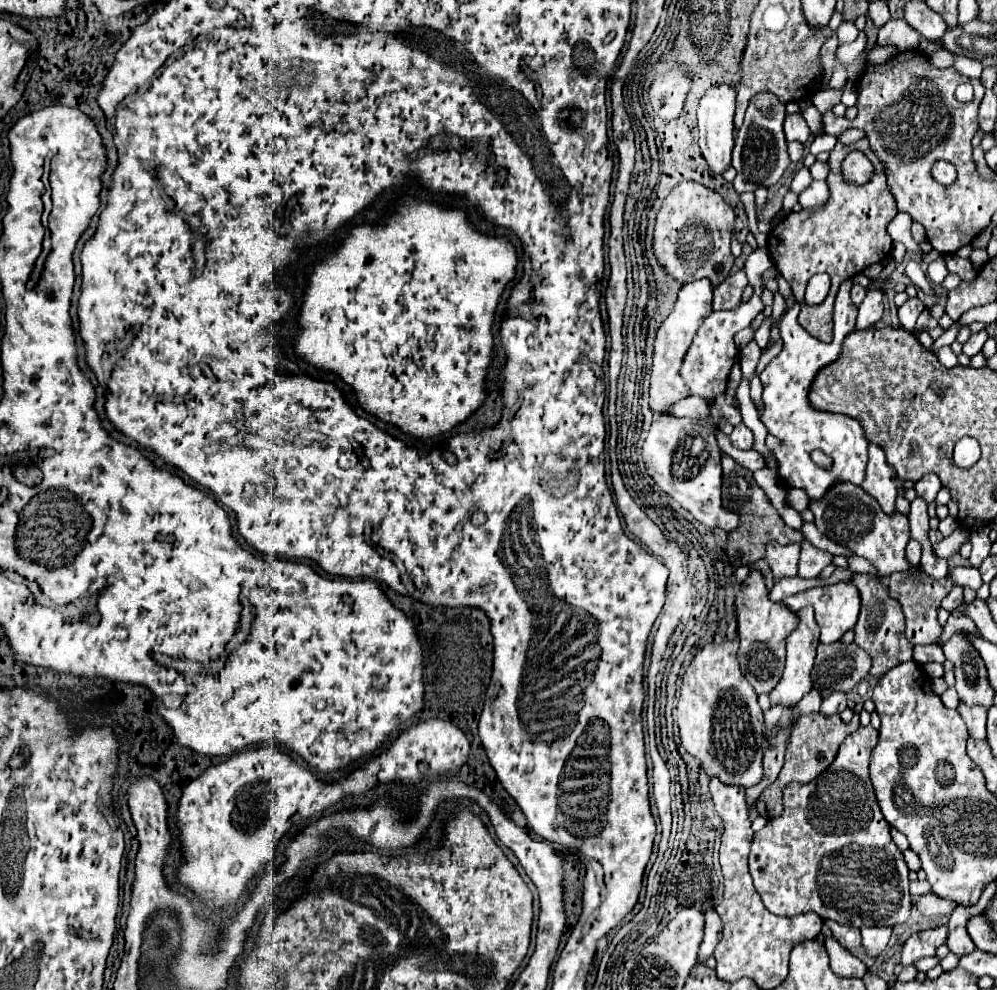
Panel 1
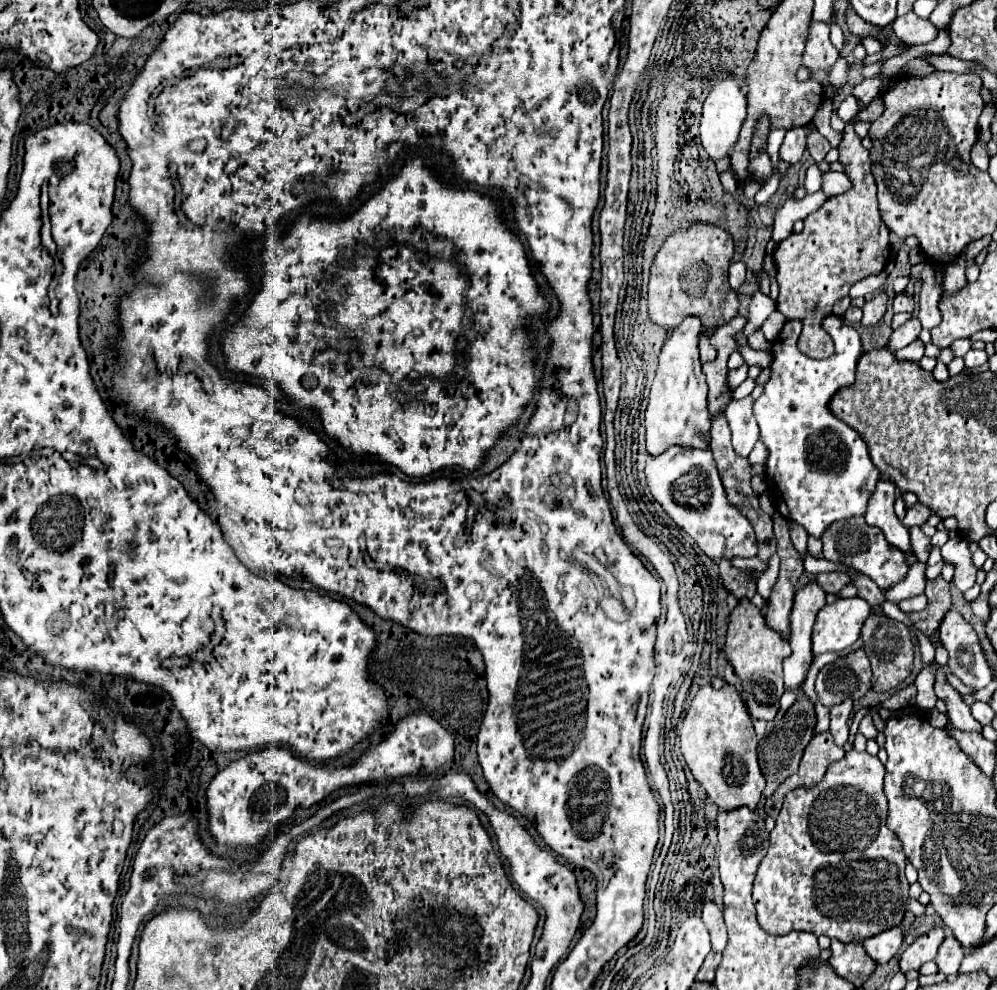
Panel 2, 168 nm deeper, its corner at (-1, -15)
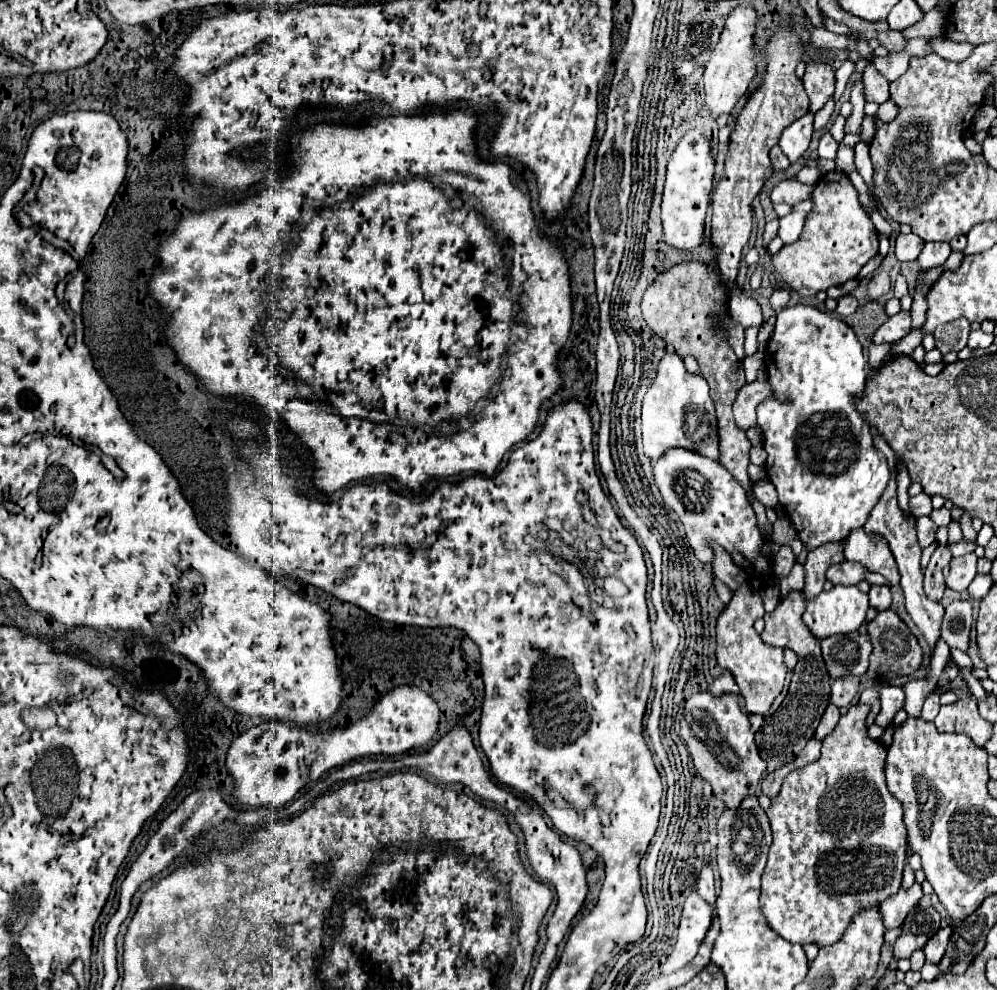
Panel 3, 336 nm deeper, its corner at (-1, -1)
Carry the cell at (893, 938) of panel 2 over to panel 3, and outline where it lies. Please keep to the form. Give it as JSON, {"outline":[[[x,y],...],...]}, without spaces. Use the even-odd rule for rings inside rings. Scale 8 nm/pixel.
{"outline":[[[915,882],[909,890],[899,890],[899,894],[887,898],[887,902],[883,902],[879,906],[881,918],[883,918],[883,926],[885,930],[889,928],[897,928],[903,924],[905,916],[911,912],[911,908],[921,900],[923,892],[921,892],[921,884]]]}

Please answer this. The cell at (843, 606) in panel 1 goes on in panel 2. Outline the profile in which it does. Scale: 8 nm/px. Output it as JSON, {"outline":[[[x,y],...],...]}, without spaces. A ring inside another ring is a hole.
{"outline":[[[839,598],[837,602],[823,606],[817,614],[811,652],[813,656],[823,652],[841,652],[849,648],[861,634],[861,626],[871,614],[871,606],[863,598]]]}

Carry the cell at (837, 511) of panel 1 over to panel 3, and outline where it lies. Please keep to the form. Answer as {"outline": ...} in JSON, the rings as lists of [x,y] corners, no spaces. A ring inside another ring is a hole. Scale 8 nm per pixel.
{"outline":[[[857,528],[843,540],[843,550],[847,560],[859,562],[871,572],[883,574],[889,586],[899,584],[901,574],[897,570],[895,558],[887,546],[887,540],[879,534],[869,534],[863,528]]]}

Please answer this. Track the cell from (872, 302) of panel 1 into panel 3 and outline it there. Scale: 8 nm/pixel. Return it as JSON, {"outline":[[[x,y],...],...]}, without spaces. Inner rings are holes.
{"outline":[[[877,270],[867,284],[871,300],[879,300],[881,296],[885,296],[889,292],[889,288],[891,288],[891,280],[889,280],[889,274],[883,270]]]}

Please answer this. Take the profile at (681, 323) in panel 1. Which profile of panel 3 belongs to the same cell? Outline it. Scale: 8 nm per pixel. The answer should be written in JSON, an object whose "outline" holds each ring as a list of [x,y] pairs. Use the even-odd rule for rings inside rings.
{"outline":[[[667,350],[659,362],[659,372],[655,382],[649,386],[643,398],[643,414],[641,414],[641,428],[643,428],[643,446],[649,458],[659,458],[663,450],[679,446],[697,450],[707,458],[719,460],[717,448],[717,418],[715,408],[709,398],[709,384],[701,374],[691,374],[683,358],[675,350]]]}

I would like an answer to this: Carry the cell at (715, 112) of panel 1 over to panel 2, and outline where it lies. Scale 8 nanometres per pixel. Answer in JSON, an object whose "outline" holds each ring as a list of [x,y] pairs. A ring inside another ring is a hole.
{"outline":[[[735,78],[719,80],[711,88],[707,100],[703,102],[703,116],[701,116],[701,126],[699,126],[701,144],[703,144],[705,152],[709,154],[709,158],[719,160],[731,152],[735,140],[739,138],[739,128],[743,126],[743,120],[747,116],[745,110],[747,110],[747,98],[741,92],[741,86]]]}

